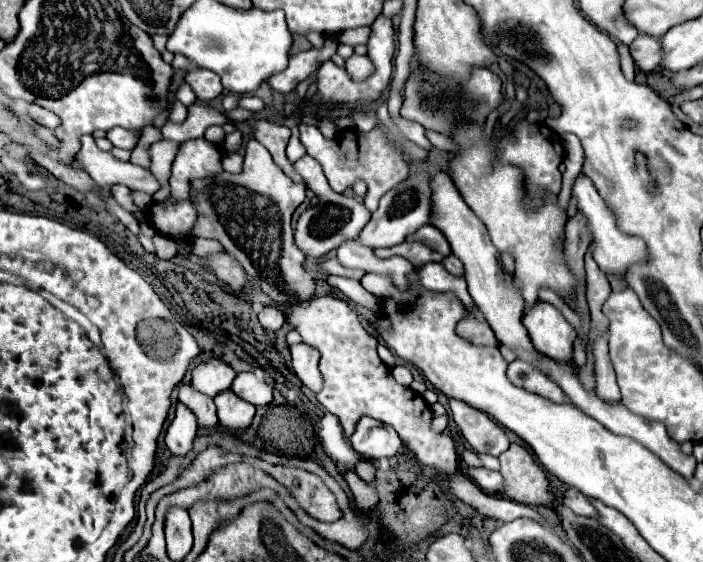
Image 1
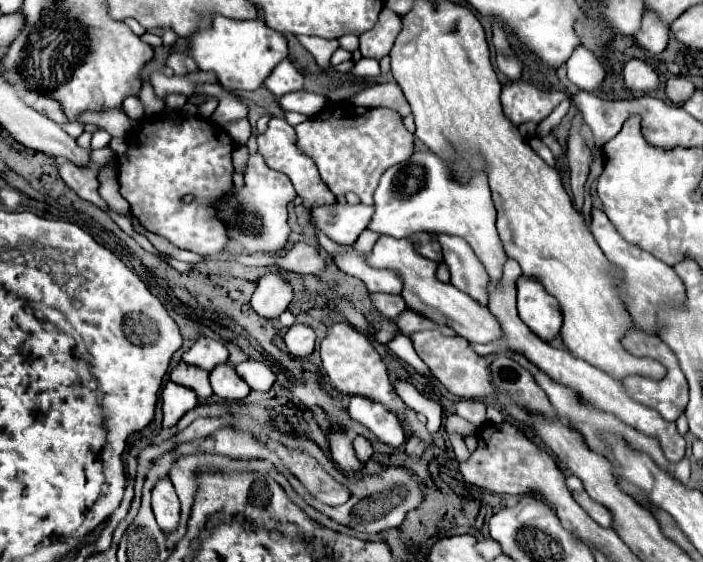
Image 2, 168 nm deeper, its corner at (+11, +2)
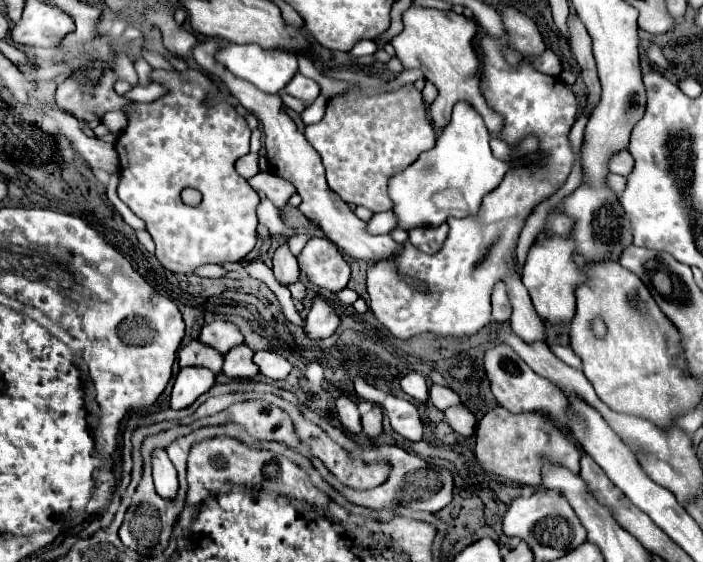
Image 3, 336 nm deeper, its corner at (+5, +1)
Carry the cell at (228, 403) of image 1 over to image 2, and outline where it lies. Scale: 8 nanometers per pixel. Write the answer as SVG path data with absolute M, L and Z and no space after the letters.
M229 362L215 366L215 370L211 372L211 386L215 396L219 396L221 400L241 400L251 390L247 382L243 382L243 378L235 374L235 366Z

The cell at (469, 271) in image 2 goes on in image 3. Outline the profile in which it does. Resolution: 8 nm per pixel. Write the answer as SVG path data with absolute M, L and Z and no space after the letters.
M499 281L495 283L493 287L493 293L491 293L491 305L493 305L493 319L497 323L503 323L509 319L509 301L507 301L507 291L505 291L505 285Z

